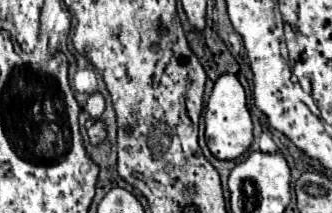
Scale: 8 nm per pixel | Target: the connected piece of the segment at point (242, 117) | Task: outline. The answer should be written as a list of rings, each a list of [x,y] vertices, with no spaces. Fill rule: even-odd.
[[[221,74],[213,86],[205,108],[205,140],[211,154],[219,160],[239,158],[253,142],[253,124],[251,114],[247,110],[245,90],[235,74]]]

